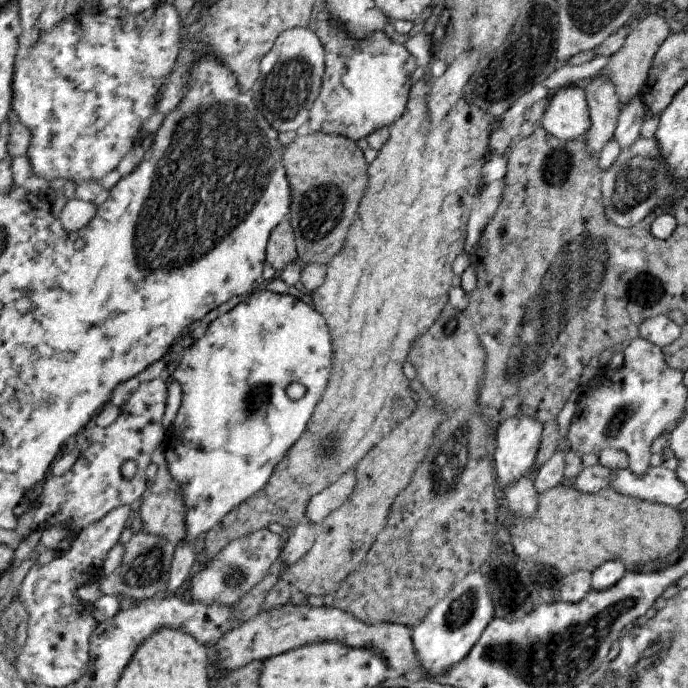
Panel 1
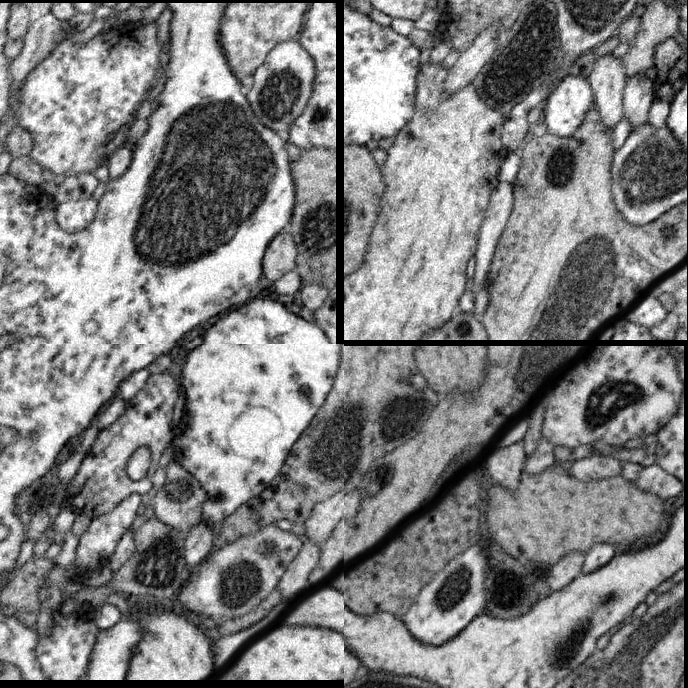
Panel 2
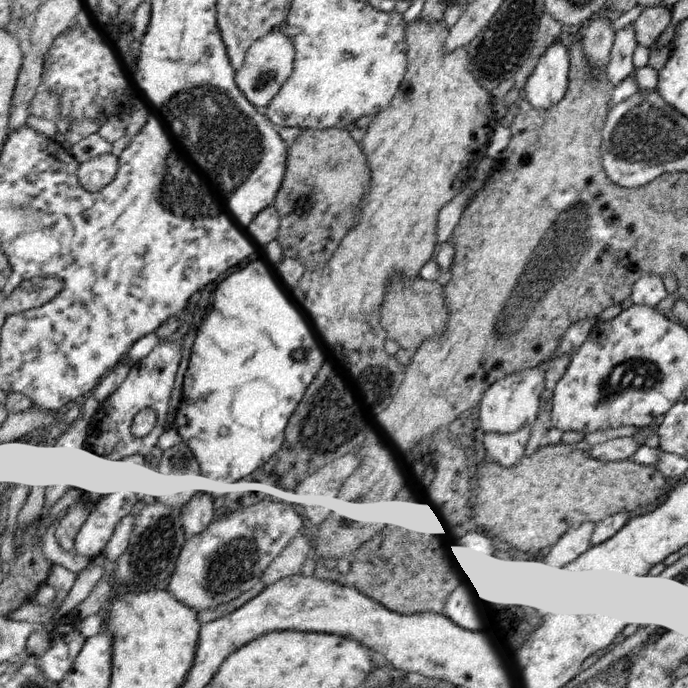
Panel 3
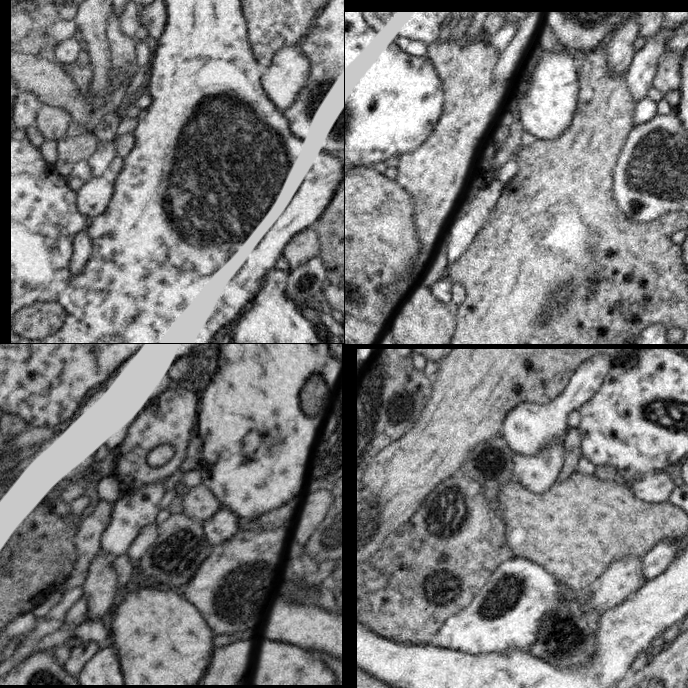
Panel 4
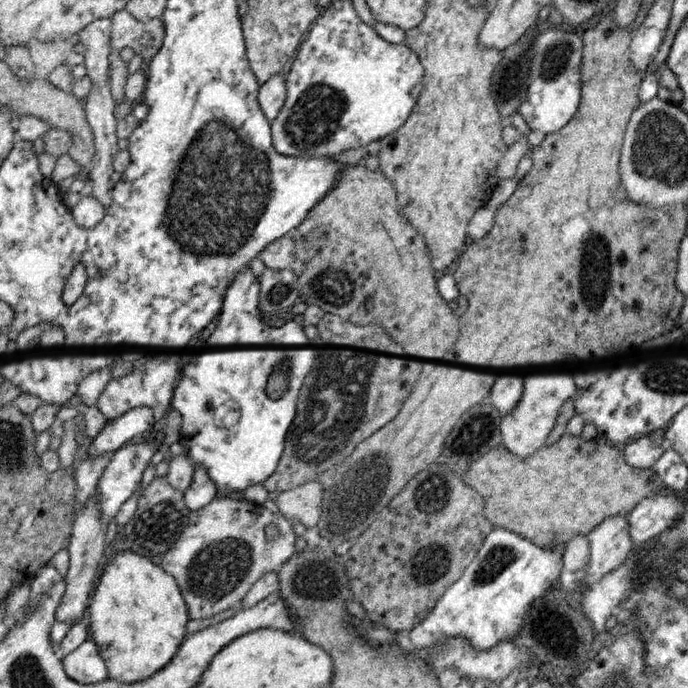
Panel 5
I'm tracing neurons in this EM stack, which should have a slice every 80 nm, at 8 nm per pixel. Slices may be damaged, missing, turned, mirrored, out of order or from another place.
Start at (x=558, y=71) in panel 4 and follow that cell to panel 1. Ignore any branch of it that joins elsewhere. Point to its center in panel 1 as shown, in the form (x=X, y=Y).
(x=566, y=116)

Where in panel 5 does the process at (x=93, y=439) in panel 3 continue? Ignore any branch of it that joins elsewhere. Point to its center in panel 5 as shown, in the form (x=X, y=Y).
(x=153, y=386)

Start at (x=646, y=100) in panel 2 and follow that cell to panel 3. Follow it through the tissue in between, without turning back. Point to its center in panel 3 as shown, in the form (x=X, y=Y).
(x=620, y=65)

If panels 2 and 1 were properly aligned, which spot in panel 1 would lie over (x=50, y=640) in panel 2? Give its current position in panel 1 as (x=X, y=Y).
(x=43, y=639)

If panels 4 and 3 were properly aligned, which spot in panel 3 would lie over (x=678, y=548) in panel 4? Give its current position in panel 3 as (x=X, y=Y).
(x=647, y=503)

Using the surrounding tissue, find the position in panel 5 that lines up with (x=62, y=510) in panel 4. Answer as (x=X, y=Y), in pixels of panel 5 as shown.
(x=44, y=483)

